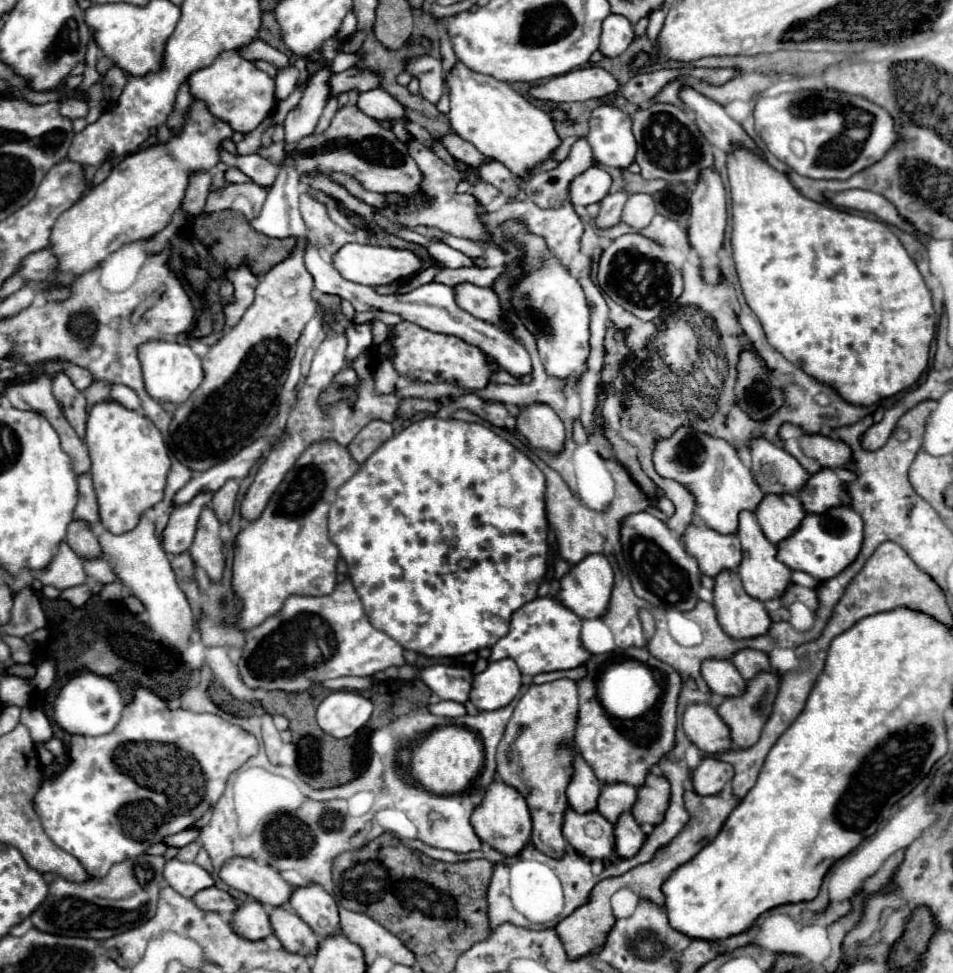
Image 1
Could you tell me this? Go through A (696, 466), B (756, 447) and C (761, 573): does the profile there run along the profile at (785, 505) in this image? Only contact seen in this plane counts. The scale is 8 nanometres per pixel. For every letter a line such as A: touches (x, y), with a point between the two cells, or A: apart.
A: touches (759, 503)
B: touches (781, 494)
C: touches (763, 531)

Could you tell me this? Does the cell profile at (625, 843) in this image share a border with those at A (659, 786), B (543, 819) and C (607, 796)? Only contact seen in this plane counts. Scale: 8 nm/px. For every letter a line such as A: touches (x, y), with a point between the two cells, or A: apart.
A: touches (634, 818)
B: apart
C: touches (620, 816)

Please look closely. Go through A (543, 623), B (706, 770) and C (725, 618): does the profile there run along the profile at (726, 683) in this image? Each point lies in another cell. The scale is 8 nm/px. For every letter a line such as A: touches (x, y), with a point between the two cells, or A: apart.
A: apart
B: apart
C: apart

